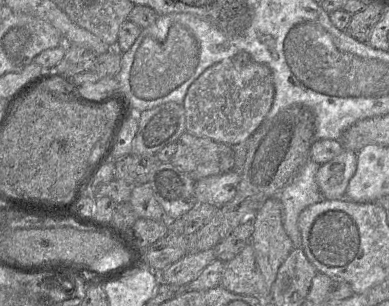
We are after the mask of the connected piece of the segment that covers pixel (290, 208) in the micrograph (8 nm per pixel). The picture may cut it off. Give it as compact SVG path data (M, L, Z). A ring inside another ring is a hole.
M308 160L281 192L276 196L282 205L283 227L292 241L293 247L302 247L298 227L300 213L310 205L326 200L316 183L316 173L320 165Z

